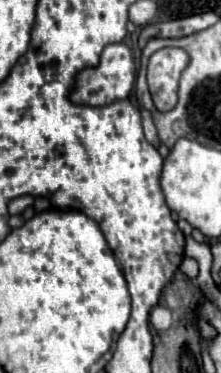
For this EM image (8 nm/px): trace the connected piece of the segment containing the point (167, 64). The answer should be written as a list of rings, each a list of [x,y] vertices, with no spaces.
[[[166,47],[156,51],[148,63],[150,95],[158,111],[172,111],[178,101],[178,79],[188,65],[184,49]]]

